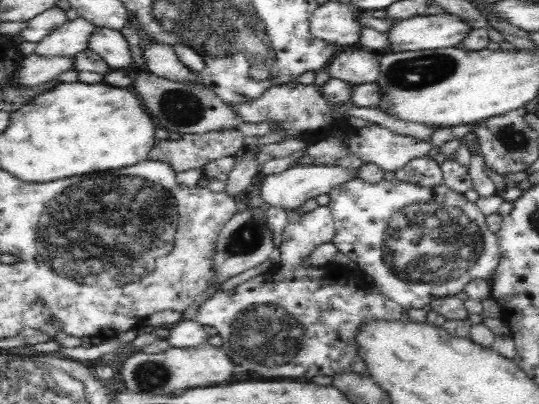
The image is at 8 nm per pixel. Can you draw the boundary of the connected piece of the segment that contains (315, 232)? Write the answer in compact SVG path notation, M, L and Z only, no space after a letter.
M328 205L317 206L317 209L313 210L312 213L305 213L304 215L288 212L287 219L288 222L284 226L284 233L282 234L283 242L279 248L279 262L273 265L267 272L255 278L251 278L231 290L217 291L199 307L195 319L203 326L213 326L213 328L217 330L218 338L221 338L221 346L223 346L225 354L229 354L229 358L233 358L233 362L237 362L237 366L245 368L247 372L251 372L253 376L259 376L259 378L265 378L265 376L269 376L269 378L271 378L271 376L277 376L277 378L301 378L301 380L297 380L297 382L307 382L307 380L311 380L313 376L335 376L335 374L343 374L343 372L345 372L345 374L356 372L357 374L367 375L365 361L357 356L357 349L353 346L353 332L357 330L357 326L361 326L363 322L369 322L370 319L407 318L408 310L404 306L389 300L389 298L382 295L378 290L375 290L375 288L367 288L367 286L365 286L365 290L347 290L347 284L351 284L351 282L345 282L343 276L339 276L339 274L329 274L316 266L309 266L303 263L305 262L305 258L320 244L331 242L334 237L336 228Z

